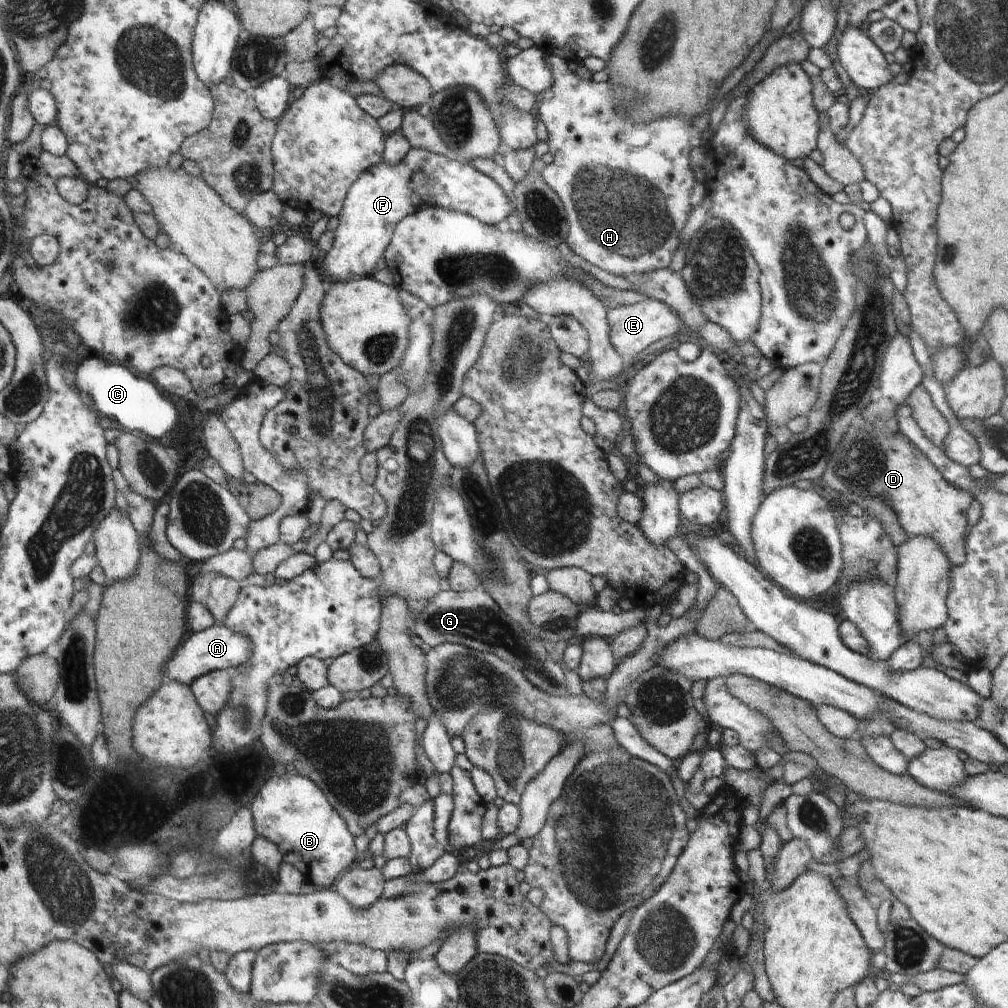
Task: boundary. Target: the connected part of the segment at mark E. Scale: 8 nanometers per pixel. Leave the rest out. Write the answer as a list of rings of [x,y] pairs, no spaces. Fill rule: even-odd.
[[[654,299],[608,309],[607,319],[611,326],[612,344],[622,356],[629,360],[657,340],[680,332],[681,328],[681,318],[668,305]]]

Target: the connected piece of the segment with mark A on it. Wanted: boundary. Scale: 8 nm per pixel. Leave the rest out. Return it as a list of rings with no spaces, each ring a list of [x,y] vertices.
[[[214,623],[207,629],[191,632],[184,644],[171,654],[167,665],[164,665],[164,678],[170,683],[191,686],[198,678],[218,669],[232,671],[237,666],[247,663],[251,657],[251,643],[245,637],[230,630],[222,623]]]

